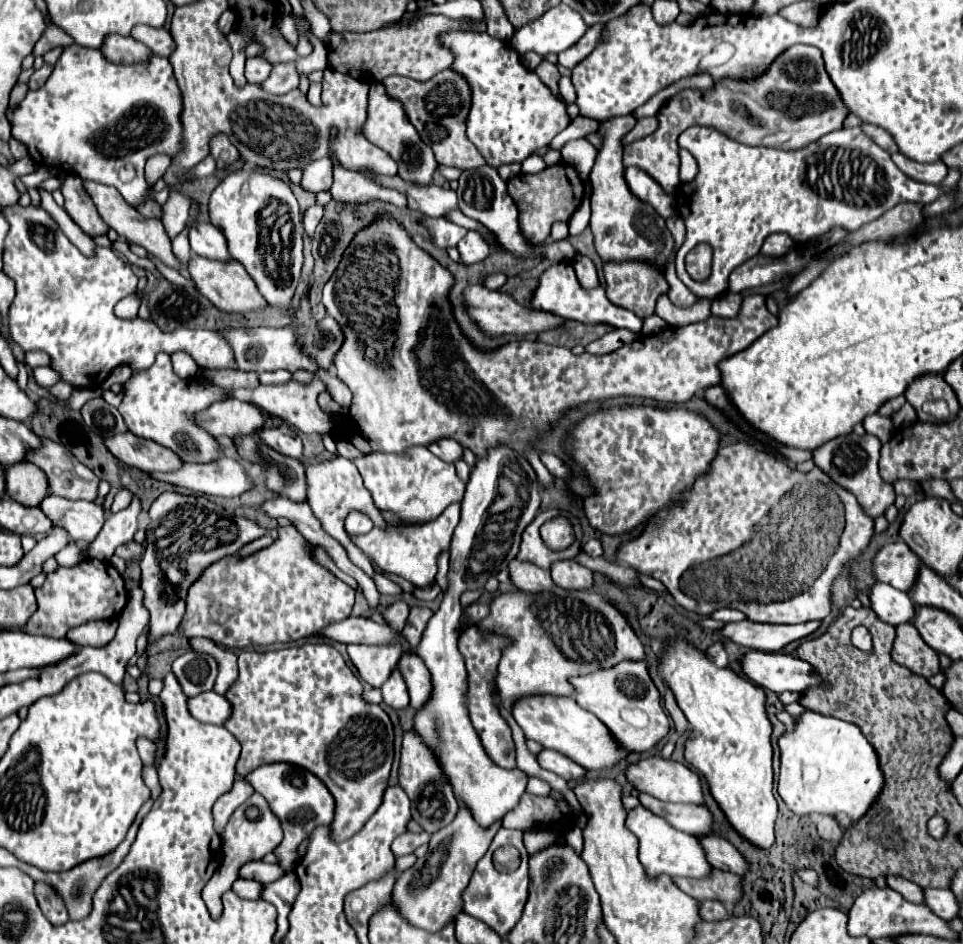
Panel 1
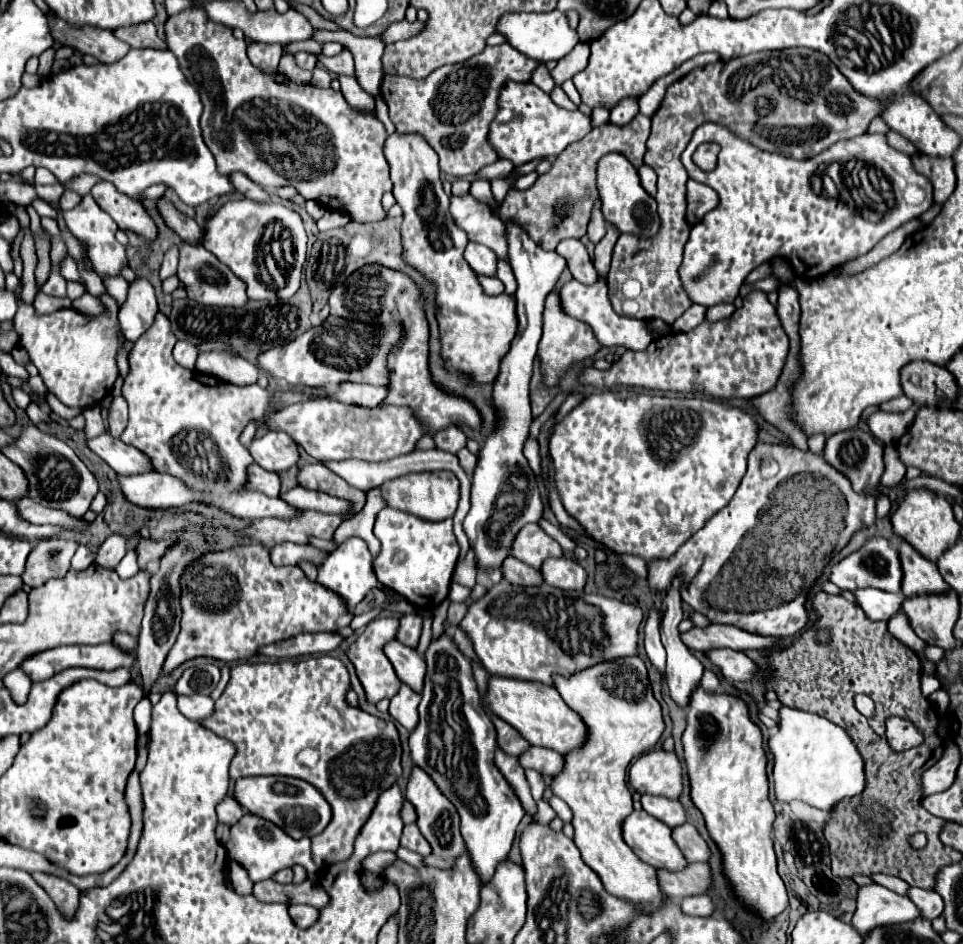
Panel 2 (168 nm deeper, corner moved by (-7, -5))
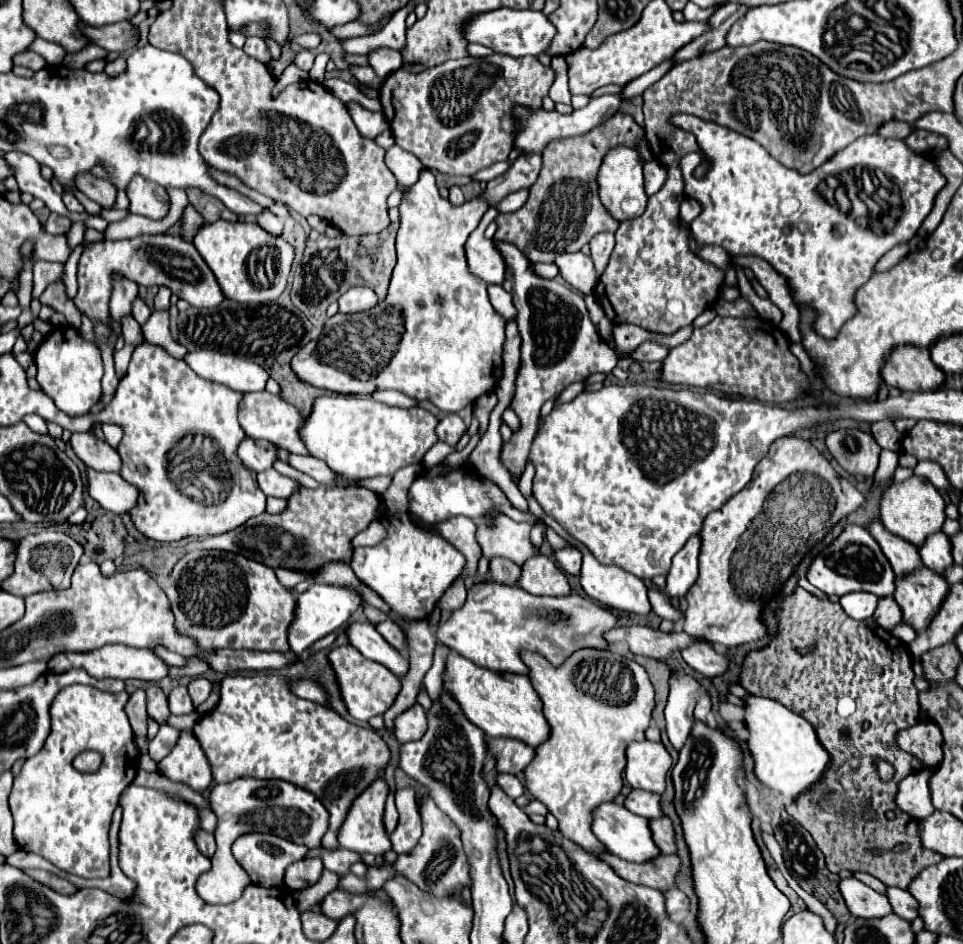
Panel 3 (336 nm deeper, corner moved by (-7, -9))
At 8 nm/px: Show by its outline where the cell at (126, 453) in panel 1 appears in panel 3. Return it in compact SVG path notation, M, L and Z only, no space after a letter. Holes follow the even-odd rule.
M76 432L70 436L70 444L76 452L76 456L94 470L110 470L110 472L118 472L120 466L120 458L118 452L106 444L104 440L98 440L96 436L88 434L88 432Z

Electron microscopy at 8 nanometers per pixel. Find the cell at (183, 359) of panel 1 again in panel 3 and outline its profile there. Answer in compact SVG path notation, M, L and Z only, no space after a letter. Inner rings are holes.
M152 314L150 320L142 326L144 332L144 340L150 344L160 344L160 348L164 348L168 354L172 354L174 358L184 358L186 348L180 346L178 342L172 340L170 336L170 320L168 314Z

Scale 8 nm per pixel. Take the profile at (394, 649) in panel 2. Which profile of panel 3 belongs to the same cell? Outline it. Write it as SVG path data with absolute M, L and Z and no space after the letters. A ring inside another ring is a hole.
M350 622L344 630L348 642L360 650L360 654L368 660L380 662L390 668L396 676L404 676L408 672L408 658L396 652L374 628L370 622Z

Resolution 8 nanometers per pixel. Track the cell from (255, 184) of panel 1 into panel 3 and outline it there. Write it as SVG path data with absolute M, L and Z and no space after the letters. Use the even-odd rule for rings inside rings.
M218 220L208 224L194 238L194 246L214 272L224 298L240 304L262 304L276 300L288 280L288 272L294 260L294 250L284 242L284 238L274 238L266 234L258 224L250 222L226 222Z

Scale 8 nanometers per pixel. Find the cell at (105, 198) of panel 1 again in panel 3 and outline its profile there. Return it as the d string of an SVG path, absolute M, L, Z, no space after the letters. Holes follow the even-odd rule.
M80 172L74 178L78 190L86 194L90 200L100 204L102 208L110 208L116 200L116 186L110 180L96 178L92 172Z

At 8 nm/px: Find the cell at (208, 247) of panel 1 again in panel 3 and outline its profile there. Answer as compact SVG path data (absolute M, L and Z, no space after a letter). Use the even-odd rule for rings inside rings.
M136 174L128 186L126 186L126 196L130 200L130 212L140 214L152 220L160 220L168 214L170 208L170 198L166 190L140 174Z

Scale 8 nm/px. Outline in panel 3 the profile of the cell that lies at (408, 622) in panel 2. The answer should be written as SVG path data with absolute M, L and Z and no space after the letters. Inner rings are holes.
M384 620L384 622L376 624L376 630L380 632L380 636L382 636L394 650L406 652L406 638L404 638L402 630L398 630L398 626L394 626L394 622Z

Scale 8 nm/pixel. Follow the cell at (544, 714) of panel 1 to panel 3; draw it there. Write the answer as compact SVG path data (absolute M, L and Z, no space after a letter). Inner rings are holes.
M450 652L446 656L442 684L458 702L462 714L490 738L514 738L538 746L538 742L544 742L546 734L550 734L550 728L542 718L542 704L538 702L538 694L534 694L528 676L492 672Z

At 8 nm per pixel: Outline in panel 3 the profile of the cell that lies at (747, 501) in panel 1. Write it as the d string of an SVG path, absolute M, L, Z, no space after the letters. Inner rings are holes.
M794 436L774 442L768 456L758 462L748 486L734 494L720 510L710 512L704 520L704 528L700 532L700 576L685 595L687 608L682 630L696 640L704 640L712 646L722 644L728 648L764 638L766 628L760 622L762 600L766 600L770 592L782 588L784 580L792 576L796 564L808 552L810 540L820 540L830 526L862 504L864 494L850 480L842 478L808 440Z

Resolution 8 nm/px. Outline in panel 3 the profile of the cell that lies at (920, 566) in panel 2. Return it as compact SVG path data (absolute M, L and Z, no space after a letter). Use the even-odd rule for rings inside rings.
M874 520L874 522L866 524L864 528L870 532L870 536L874 540L878 540L878 544L880 544L884 556L890 560L896 576L910 574L922 566L922 562L918 558L918 548L914 544L902 540L900 536L888 532L880 520Z

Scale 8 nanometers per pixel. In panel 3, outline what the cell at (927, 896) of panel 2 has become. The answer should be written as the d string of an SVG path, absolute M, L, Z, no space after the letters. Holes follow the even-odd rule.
M888 888L886 898L892 906L892 912L900 916L902 920L914 920L916 914L916 902L908 890L898 890L898 888Z

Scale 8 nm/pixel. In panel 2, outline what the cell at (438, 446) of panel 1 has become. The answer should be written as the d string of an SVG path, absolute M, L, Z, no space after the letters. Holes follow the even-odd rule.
M450 426L450 428L434 434L432 438L434 438L434 444L436 444L438 450L450 452L450 454L456 454L456 452L462 450L462 448L466 446L466 442L468 442L466 434L464 434L460 428L456 428L456 426Z

